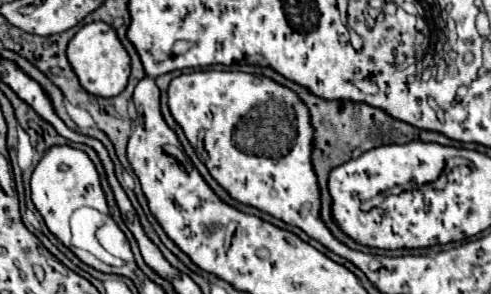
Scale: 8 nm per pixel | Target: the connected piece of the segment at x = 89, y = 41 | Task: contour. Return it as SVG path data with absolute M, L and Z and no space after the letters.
M95 21L81 27L77 35L69 41L67 59L73 65L73 71L77 73L83 89L89 91L91 95L115 97L127 87L129 75L131 75L131 57L109 23Z

